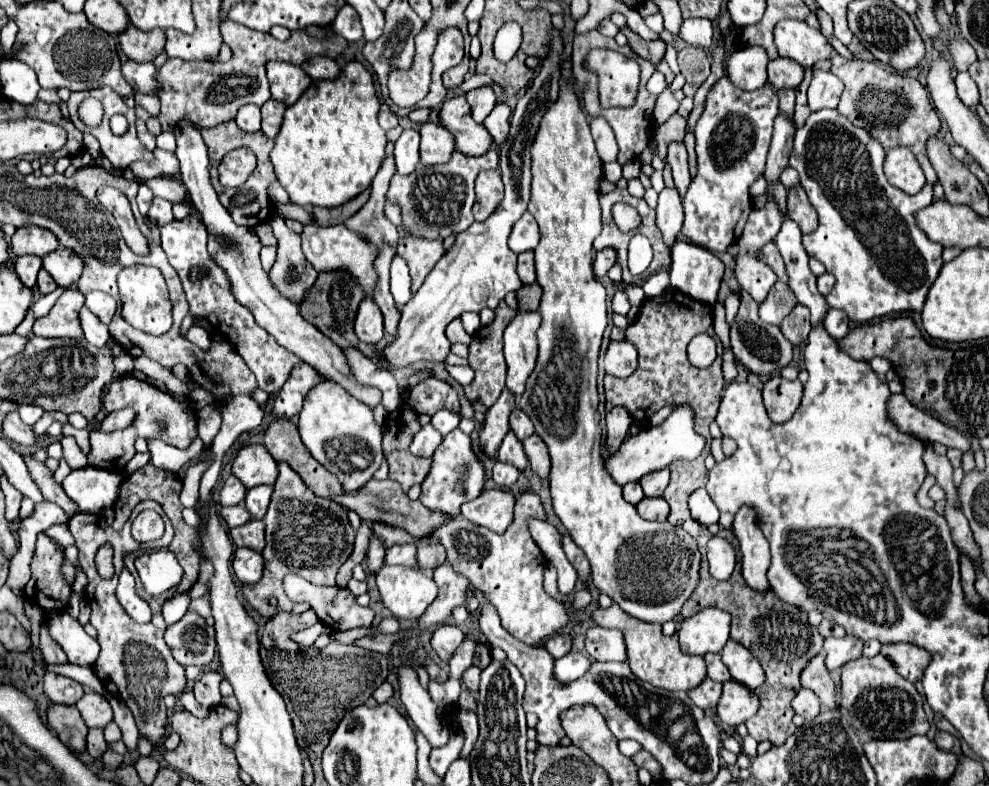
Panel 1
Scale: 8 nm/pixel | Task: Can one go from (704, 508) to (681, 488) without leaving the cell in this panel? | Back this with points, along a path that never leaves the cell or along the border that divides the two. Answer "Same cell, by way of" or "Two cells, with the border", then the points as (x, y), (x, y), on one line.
Two cells, with the border (693, 520), (688, 507), (689, 496), (691, 496), (691, 494), (695, 492), (695, 490), (698, 490), (702, 487), (706, 487)

